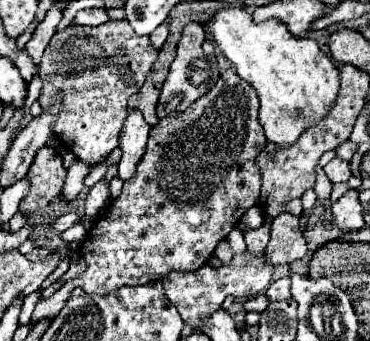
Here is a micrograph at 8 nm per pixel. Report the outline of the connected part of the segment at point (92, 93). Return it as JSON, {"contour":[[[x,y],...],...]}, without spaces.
{"contour":[[[110,20],[106,24],[100,24],[96,28],[84,28],[70,24],[68,28],[56,32],[44,50],[44,56],[40,60],[40,78],[42,78],[42,90],[40,90],[40,106],[46,110],[50,108],[58,98],[62,98],[62,108],[58,112],[58,120],[54,122],[54,136],[68,146],[82,162],[88,164],[100,164],[116,146],[118,136],[124,128],[124,120],[128,116],[128,98],[136,94],[148,70],[152,68],[154,60],[158,56],[158,50],[152,46],[148,36],[138,36],[128,20]]]}

